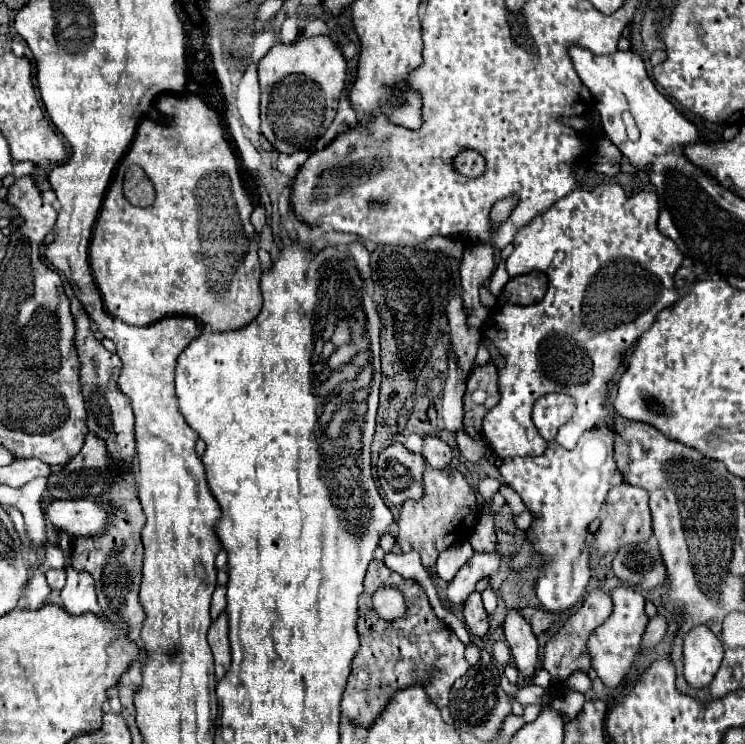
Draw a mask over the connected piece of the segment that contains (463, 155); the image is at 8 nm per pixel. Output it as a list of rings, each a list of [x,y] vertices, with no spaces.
[[[462,150],[458,156],[454,156],[452,160],[454,164],[454,170],[460,174],[460,176],[466,176],[466,178],[478,178],[484,174],[484,166],[486,166],[486,160],[480,152],[476,150]]]

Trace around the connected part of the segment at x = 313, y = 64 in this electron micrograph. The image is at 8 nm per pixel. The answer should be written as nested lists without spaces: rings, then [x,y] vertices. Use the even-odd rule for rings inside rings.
[[[304,36],[292,44],[276,42],[258,62],[262,92],[260,118],[266,140],[284,154],[308,150],[332,124],[346,82],[346,58],[328,36]]]

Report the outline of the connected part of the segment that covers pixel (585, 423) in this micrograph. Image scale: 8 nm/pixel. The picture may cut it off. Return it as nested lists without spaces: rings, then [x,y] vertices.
[[[600,184],[596,186],[594,190],[574,190],[570,192],[568,196],[560,198],[558,202],[552,204],[552,208],[548,208],[546,212],[534,216],[526,226],[522,226],[516,236],[514,236],[514,250],[512,254],[506,258],[506,270],[510,276],[518,276],[518,274],[526,274],[526,272],[532,272],[532,270],[540,270],[548,276],[548,290],[546,290],[546,296],[542,302],[536,302],[536,304],[530,304],[530,306],[516,306],[516,304],[506,304],[506,306],[500,306],[490,318],[488,322],[484,324],[484,338],[494,342],[494,346],[504,354],[506,358],[506,368],[500,370],[500,376],[498,376],[498,386],[500,386],[500,402],[484,416],[484,438],[490,442],[490,448],[492,452],[498,456],[498,458],[512,458],[512,456],[538,456],[542,452],[546,452],[548,448],[548,442],[538,434],[534,422],[532,422],[532,406],[536,402],[536,398],[540,398],[542,394],[548,394],[548,392],[564,392],[564,394],[570,394],[576,398],[576,412],[572,416],[572,420],[562,426],[556,434],[556,444],[566,448],[566,450],[572,450],[578,442],[578,438],[582,436],[582,432],[590,430],[590,428],[600,428],[600,426],[608,426],[610,430],[614,428],[614,410],[606,408],[606,394],[608,394],[608,382],[612,380],[612,376],[616,374],[618,366],[622,364],[622,356],[626,352],[626,348],[630,348],[656,320],[658,312],[666,306],[672,306],[676,300],[678,300],[678,294],[676,294],[676,288],[674,288],[674,272],[680,268],[682,264],[682,252],[678,252],[676,244],[662,236],[662,232],[658,232],[658,200],[656,200],[656,194],[654,192],[638,192],[638,194],[632,194],[630,198],[626,196],[624,188],[618,186],[618,184]]]

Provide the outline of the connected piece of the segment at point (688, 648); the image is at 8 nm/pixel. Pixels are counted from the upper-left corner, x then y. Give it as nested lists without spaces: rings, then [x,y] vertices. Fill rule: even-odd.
[[[706,626],[692,628],[684,638],[684,674],[690,686],[704,688],[722,661],[722,644]]]

